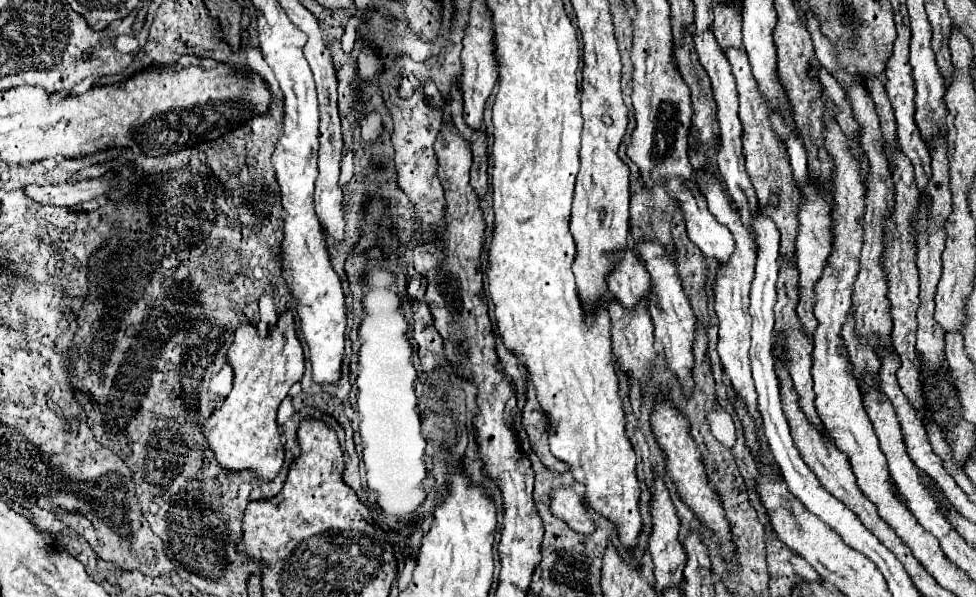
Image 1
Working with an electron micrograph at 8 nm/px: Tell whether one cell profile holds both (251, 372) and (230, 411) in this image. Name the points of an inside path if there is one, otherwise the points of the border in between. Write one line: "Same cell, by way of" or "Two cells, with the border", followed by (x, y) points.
Same cell, by way of (243, 388)

